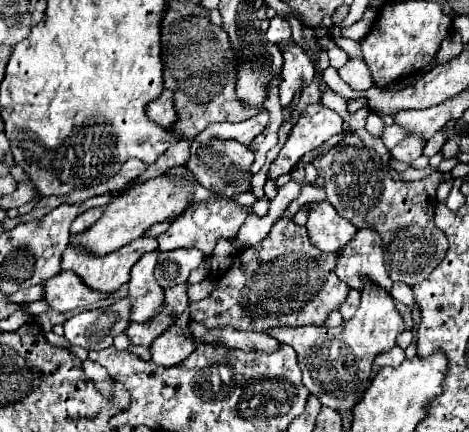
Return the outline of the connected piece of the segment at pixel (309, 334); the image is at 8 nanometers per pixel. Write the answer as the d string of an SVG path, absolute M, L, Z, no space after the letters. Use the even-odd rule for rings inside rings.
M367 281L361 289L361 303L353 315L353 319L343 321L339 327L273 327L265 333L277 339L279 343L287 343L295 349L299 367L303 371L303 383L307 389L321 399L325 407L331 409L353 409L355 403L361 401L367 385L371 381L371 365L375 355L391 349L395 345L397 335L405 331L405 323L395 307L393 297L383 291L383 287Z

